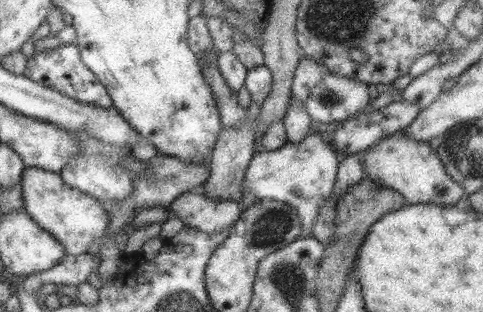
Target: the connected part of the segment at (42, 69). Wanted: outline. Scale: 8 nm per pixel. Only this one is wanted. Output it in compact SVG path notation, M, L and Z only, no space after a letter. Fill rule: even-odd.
M69 43L59 48L38 50L27 59L25 71L23 72L29 80L52 88L63 96L80 102L81 104L92 104L97 108L108 108L112 106L112 100L105 87L97 80L80 60L79 50L75 43Z

